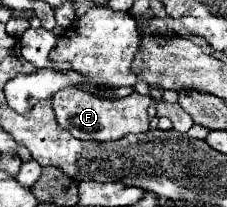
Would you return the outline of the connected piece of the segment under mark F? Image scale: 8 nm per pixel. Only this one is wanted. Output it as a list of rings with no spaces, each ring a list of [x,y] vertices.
[[[62,89],[62,93],[56,93],[52,97],[52,107],[56,113],[56,121],[72,133],[76,139],[92,139],[92,141],[114,141],[128,133],[144,133],[150,127],[148,121],[148,107],[154,103],[152,97],[132,93],[128,97],[110,101],[100,99],[92,93],[80,91],[80,89]]]

